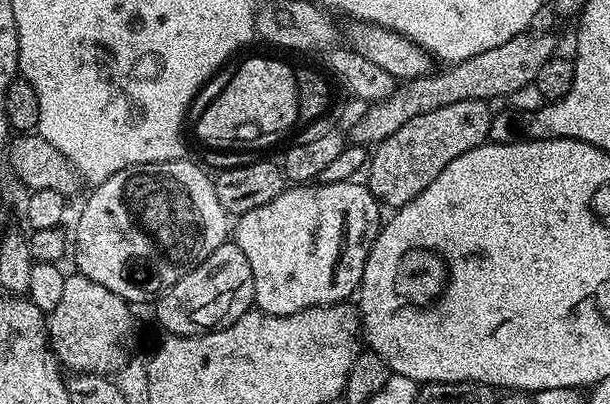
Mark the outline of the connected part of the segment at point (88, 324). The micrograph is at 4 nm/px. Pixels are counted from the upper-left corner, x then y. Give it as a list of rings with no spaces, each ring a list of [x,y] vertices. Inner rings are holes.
[[[81,274],[67,275],[56,310],[48,314],[50,346],[63,369],[89,374],[110,374],[126,360],[126,339],[134,328],[131,305]]]

